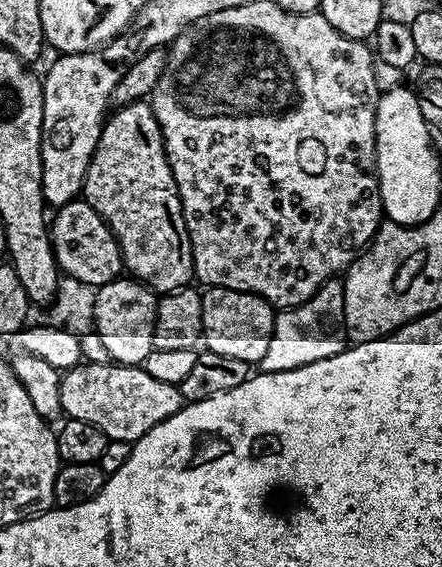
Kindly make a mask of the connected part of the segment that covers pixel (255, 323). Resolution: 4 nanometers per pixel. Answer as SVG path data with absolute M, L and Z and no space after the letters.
M209 287L201 293L203 303L203 345L210 353L231 355L231 359L243 359L250 363L260 363L271 347L273 334L274 306L254 293L244 293L234 289Z

